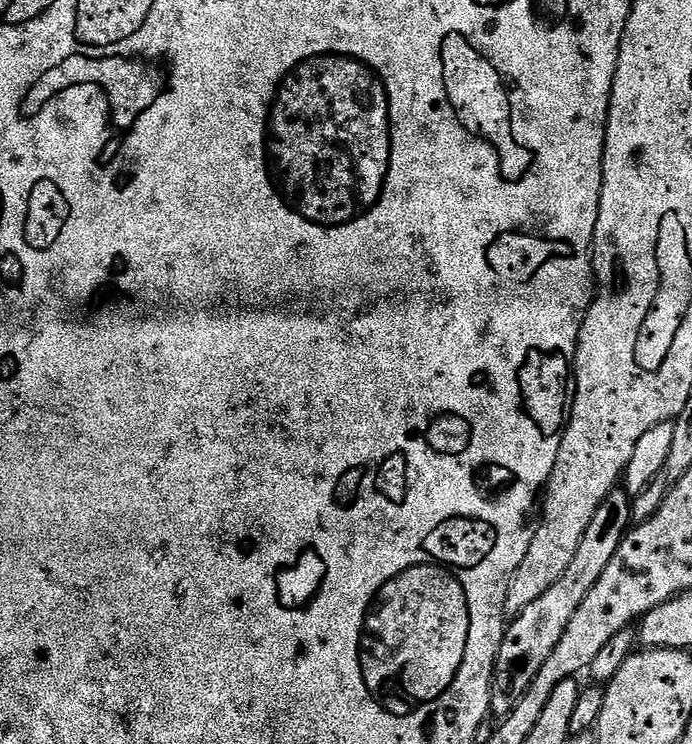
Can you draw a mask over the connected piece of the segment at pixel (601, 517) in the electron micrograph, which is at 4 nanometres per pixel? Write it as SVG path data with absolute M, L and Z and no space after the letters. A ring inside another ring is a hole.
M614 490L594 510L594 518L590 518L590 526L586 526L586 534L582 534L582 542L578 542L578 551L574 553L570 567L564 571L562 578L542 594L542 598L537 598L535 602L530 602L526 610L522 610L518 615L511 617L510 623L504 629L504 637L500 643L500 649L496 655L496 670L492 674L492 703L490 712L493 717L503 718L518 706L522 694L534 682L534 674L542 670L542 662L554 654L554 646L558 646L558 641L562 639L562 634L566 634L566 626L570 626L570 618L574 618L574 613L578 611L578 606L594 590L594 582L602 578L602 570L606 570L606 565L610 558L614 558L618 546L622 546L624 536L632 524L632 497L623 490Z

